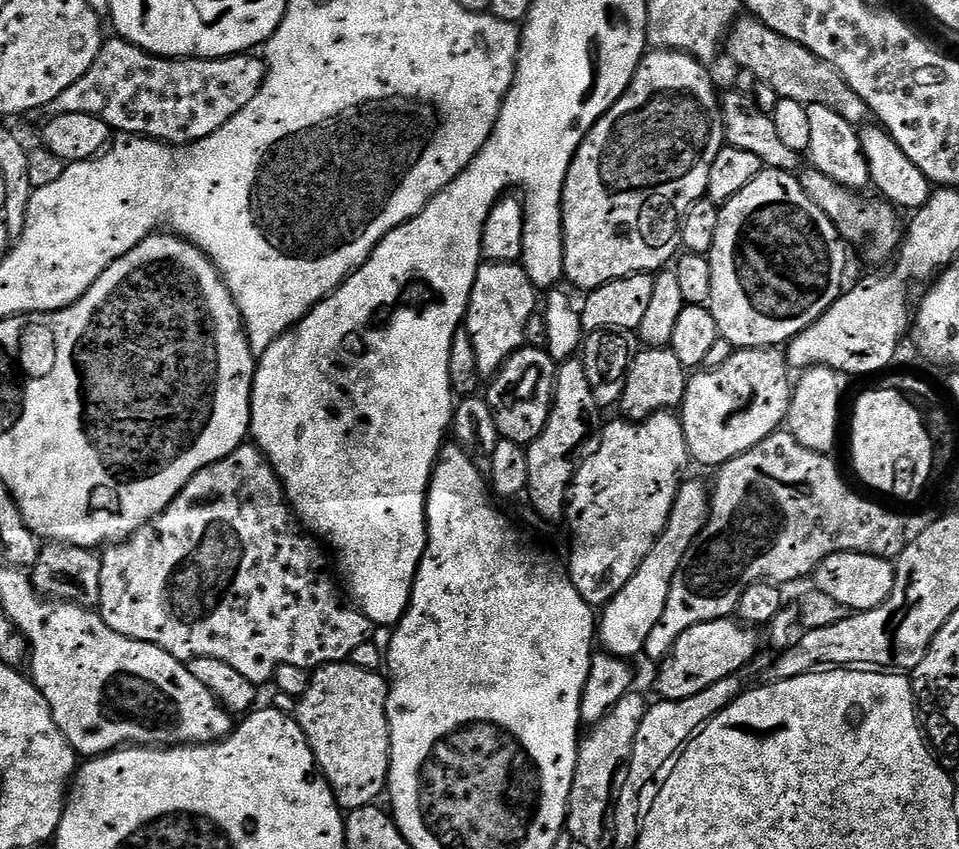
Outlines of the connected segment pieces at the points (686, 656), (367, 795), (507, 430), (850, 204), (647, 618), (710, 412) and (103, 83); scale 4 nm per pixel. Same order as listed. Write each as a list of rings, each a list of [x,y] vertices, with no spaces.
[[[725,618],[723,620],[711,620],[702,622],[698,626],[690,626],[674,642],[671,652],[659,665],[660,673],[656,676],[656,692],[661,701],[685,700],[691,696],[700,696],[702,690],[714,686],[722,678],[743,673],[743,668],[751,662],[756,654],[756,636],[751,627],[745,626],[736,618]]]
[[[351,662],[326,664],[311,673],[306,694],[299,697],[300,705],[294,711],[324,780],[331,786],[337,804],[348,812],[377,803],[388,786],[389,687],[380,672],[358,670]]]
[[[525,346],[519,348],[508,361],[501,366],[500,371],[491,377],[492,384],[486,388],[486,399],[490,410],[494,414],[494,426],[498,426],[501,440],[518,442],[522,445],[530,445],[542,430],[548,421],[548,415],[552,409],[552,395],[556,393],[556,370],[557,361],[548,357],[547,351],[543,348],[534,348]]]
[[[811,166],[805,167],[799,173],[798,179],[802,190],[806,190],[806,194],[812,199],[814,206],[822,209],[826,218],[832,220],[845,241],[864,240],[867,236],[872,236],[868,240],[868,256],[874,263],[880,264],[883,260],[891,261],[895,257],[902,239],[901,213],[895,204],[888,203],[887,200],[876,194],[872,194],[872,197],[867,200],[864,194],[857,189],[846,188],[834,178],[822,174]]]
[[[685,479],[676,489],[674,506],[670,510],[670,518],[662,530],[662,534],[654,542],[650,554],[638,566],[638,570],[614,594],[614,598],[603,605],[598,616],[598,640],[603,651],[612,656],[633,658],[640,656],[646,646],[646,638],[650,638],[650,630],[658,626],[658,618],[662,618],[662,610],[666,610],[666,598],[670,594],[670,582],[674,582],[674,574],[682,566],[682,558],[691,553],[696,539],[706,526],[710,511],[710,492],[700,480]]]
[[[779,347],[741,348],[717,368],[704,368],[689,375],[684,403],[678,409],[688,455],[711,470],[746,454],[788,419],[793,377]]]
[[[105,39],[101,43],[98,58],[94,58],[90,70],[86,70],[86,74],[78,78],[74,86],[62,90],[62,94],[58,94],[58,98],[48,104],[46,112],[49,117],[90,114],[102,118],[109,129],[120,134],[148,136],[152,140],[160,140],[163,144],[173,146],[196,144],[202,138],[214,134],[214,130],[226,126],[226,122],[230,122],[230,118],[234,118],[234,114],[238,114],[242,106],[248,105],[254,94],[258,94],[264,81],[266,64],[256,54],[220,56],[217,60],[173,58],[155,56],[153,52],[134,46],[129,40],[111,39]]]

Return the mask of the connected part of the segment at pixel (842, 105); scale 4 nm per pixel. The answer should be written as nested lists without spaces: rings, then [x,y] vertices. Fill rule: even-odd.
[[[755,18],[737,19],[726,36],[726,52],[740,68],[753,72],[760,80],[772,80],[772,88],[781,100],[793,100],[803,104],[830,106],[834,114],[842,114],[846,122],[853,126],[864,126],[869,123],[870,113],[866,102],[850,90],[846,78],[834,70],[825,60],[819,60],[814,53],[806,50],[798,42],[770,30]]]

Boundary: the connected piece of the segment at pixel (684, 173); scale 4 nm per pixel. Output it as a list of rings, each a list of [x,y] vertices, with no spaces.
[[[645,51],[640,65],[636,67],[634,78],[622,94],[622,98],[614,102],[612,109],[588,131],[588,137],[580,143],[580,149],[577,150],[576,157],[572,160],[564,183],[564,280],[567,283],[572,283],[576,288],[591,290],[611,280],[632,276],[636,272],[655,274],[667,265],[664,263],[668,259],[671,261],[677,255],[676,248],[681,247],[678,233],[682,217],[690,210],[690,206],[694,206],[694,202],[705,199],[710,182],[710,166],[714,158],[718,158],[720,149],[726,144],[724,119],[720,109],[722,96],[719,91],[716,93],[716,84],[712,81],[711,74],[704,68],[707,67],[688,52]]]

